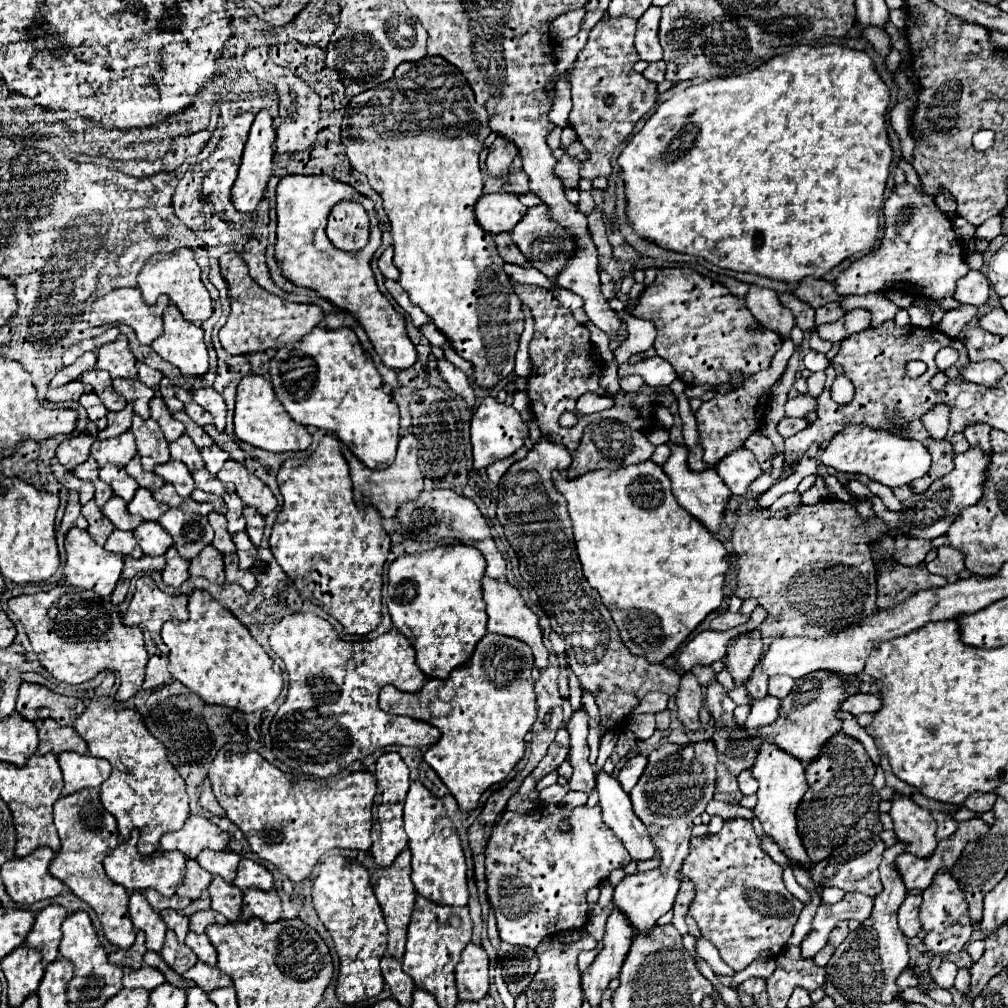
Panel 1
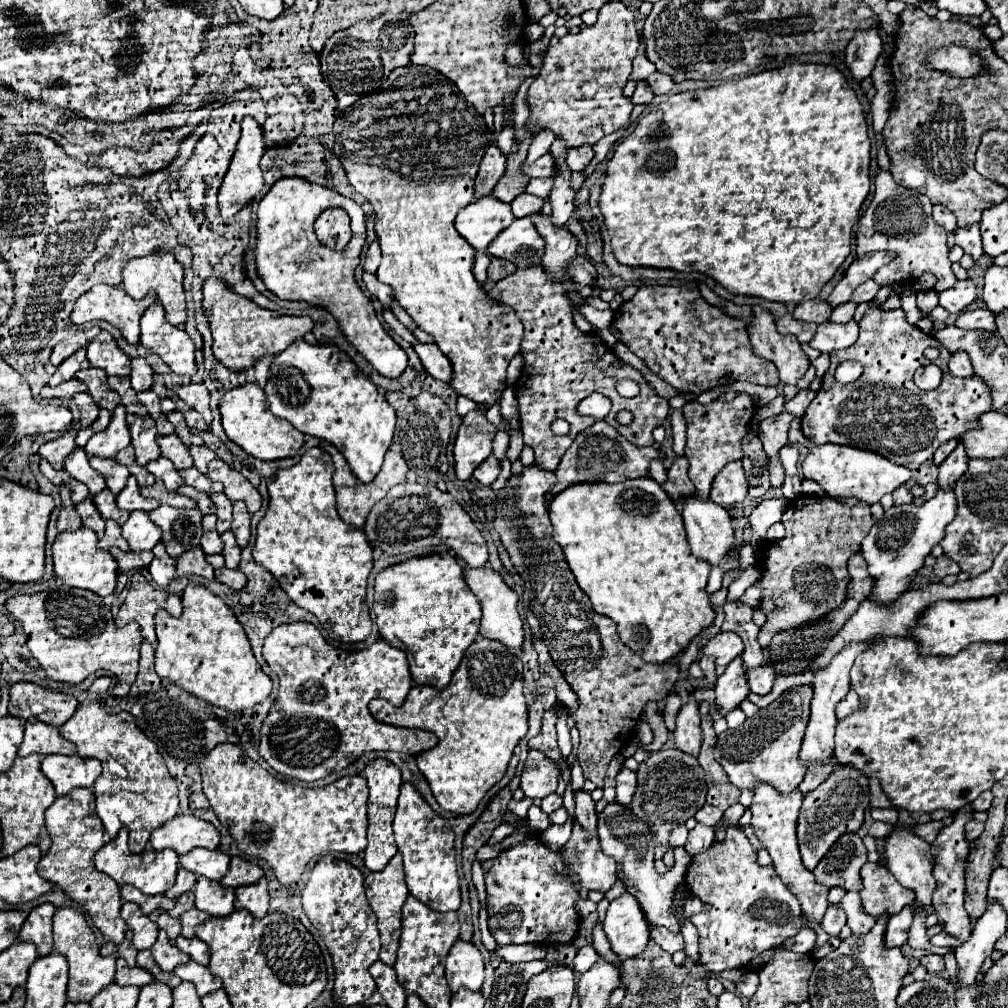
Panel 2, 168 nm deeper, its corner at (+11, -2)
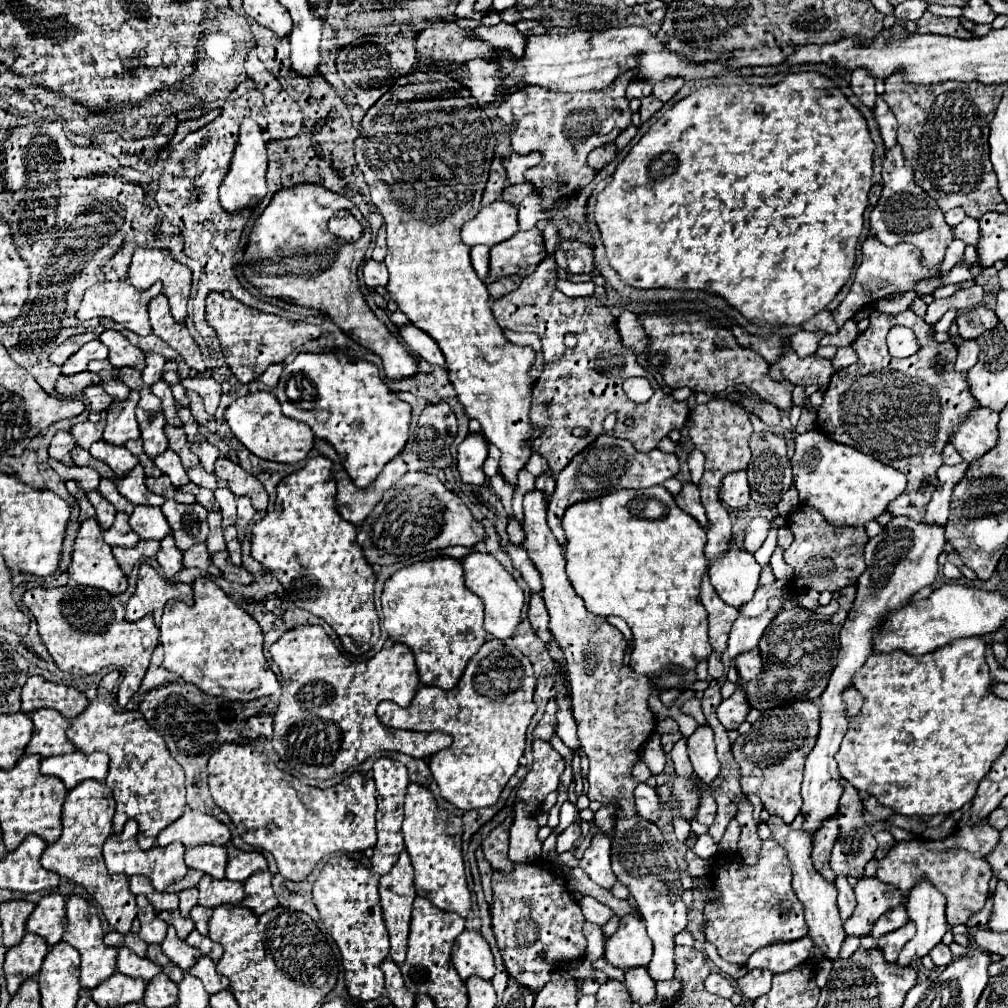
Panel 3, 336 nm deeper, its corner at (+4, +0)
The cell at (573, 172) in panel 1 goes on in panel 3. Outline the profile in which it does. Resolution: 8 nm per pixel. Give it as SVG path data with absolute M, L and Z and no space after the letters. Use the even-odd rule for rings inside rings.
M513 152L509 156L509 160L505 162L505 168L507 168L507 180L509 184L519 184L519 182L525 182L525 172L529 168L533 168L535 164L539 164L543 156L539 156L539 152L531 152L527 156L521 156L517 152Z

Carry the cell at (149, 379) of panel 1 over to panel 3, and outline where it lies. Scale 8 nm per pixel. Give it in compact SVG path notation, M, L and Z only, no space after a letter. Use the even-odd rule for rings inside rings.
M147 354L145 358L145 368L143 368L143 382L147 386L155 384L157 380L161 380L161 372L163 372L163 364L165 358L159 354Z

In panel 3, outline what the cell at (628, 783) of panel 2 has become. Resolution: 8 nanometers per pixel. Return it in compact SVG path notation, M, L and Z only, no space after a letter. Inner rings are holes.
M639 784L633 792L635 796L635 808L637 812L651 822L657 822L659 818L659 798L657 798L657 790L647 786L647 784Z

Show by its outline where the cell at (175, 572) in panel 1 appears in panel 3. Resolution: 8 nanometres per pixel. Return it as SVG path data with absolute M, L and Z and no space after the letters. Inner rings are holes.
M165 536L161 540L161 550L157 554L157 564L159 564L161 572L165 574L165 578L173 578L183 568L181 552L175 548L173 536Z

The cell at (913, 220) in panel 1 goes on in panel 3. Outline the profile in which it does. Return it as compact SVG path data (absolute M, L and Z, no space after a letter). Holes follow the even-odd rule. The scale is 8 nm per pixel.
M895 146L887 150L887 156L883 160L883 192L879 198L879 204L871 212L871 234L879 238L885 246L895 246L901 242L911 242L921 250L921 260L927 264L927 268L941 264L945 258L947 246L955 240L953 228L945 222L941 208L935 204L935 200L923 192L913 180L913 168L903 158L901 148Z

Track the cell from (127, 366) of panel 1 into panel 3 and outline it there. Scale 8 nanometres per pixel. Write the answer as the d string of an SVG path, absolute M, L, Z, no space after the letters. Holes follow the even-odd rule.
M105 330L99 340L109 348L109 362L115 366L115 368L123 368L123 366L129 366L129 368L137 368L137 370L143 370L145 368L145 354L129 344L129 340L117 332L117 330Z

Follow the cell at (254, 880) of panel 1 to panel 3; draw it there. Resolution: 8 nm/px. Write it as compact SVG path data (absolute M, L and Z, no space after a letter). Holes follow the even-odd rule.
M229 846L229 864L227 864L227 880L245 882L259 870L267 870L267 860L259 852L245 852Z

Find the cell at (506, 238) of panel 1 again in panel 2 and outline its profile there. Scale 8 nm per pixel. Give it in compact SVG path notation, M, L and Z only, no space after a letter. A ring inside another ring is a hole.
M492 258L492 264L488 268L488 280L486 280L486 284L498 282L498 280L510 276L510 274L514 274L514 270L516 270L516 266L512 266L510 262L504 262L500 258Z

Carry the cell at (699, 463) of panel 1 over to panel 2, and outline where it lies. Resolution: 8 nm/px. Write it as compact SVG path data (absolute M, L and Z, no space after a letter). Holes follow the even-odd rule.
M678 456L674 460L672 468L668 470L668 480L664 482L662 488L672 500L682 500L682 498L688 498L688 496L696 494L694 484L688 478L688 460L686 460L686 456Z

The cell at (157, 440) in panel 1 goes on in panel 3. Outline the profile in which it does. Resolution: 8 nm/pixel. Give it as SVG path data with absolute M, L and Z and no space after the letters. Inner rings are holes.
M137 408L137 422L141 428L143 450L153 460L155 456L159 456L167 450L167 436L163 432L163 426L165 426L163 412L161 410L145 412L145 410Z

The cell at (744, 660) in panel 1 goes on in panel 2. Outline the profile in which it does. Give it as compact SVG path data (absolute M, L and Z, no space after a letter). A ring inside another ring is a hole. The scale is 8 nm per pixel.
M742 658L732 660L726 672L718 676L714 692L716 692L716 710L720 712L720 716L728 716L728 712L738 708L748 698L750 688L746 682Z

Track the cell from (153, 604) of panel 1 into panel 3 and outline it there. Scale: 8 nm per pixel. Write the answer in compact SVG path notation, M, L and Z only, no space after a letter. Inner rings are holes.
M143 564L139 568L137 590L127 602L125 620L137 622L145 614L153 614L155 624L159 626L161 612L163 612L163 606L167 600L171 600L171 598L181 600L183 598L185 604L191 604L193 602L191 596L193 596L193 590L189 584L171 584L169 580L161 578L155 568L151 568L149 564Z

